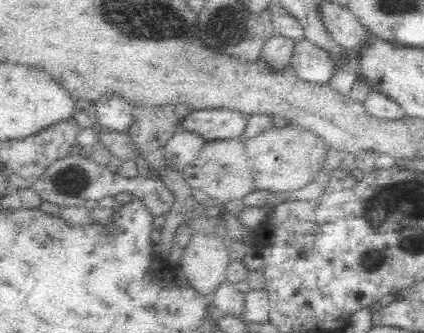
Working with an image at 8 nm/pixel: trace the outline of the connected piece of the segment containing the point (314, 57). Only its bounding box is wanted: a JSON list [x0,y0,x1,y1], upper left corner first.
[289,37,332,82]

